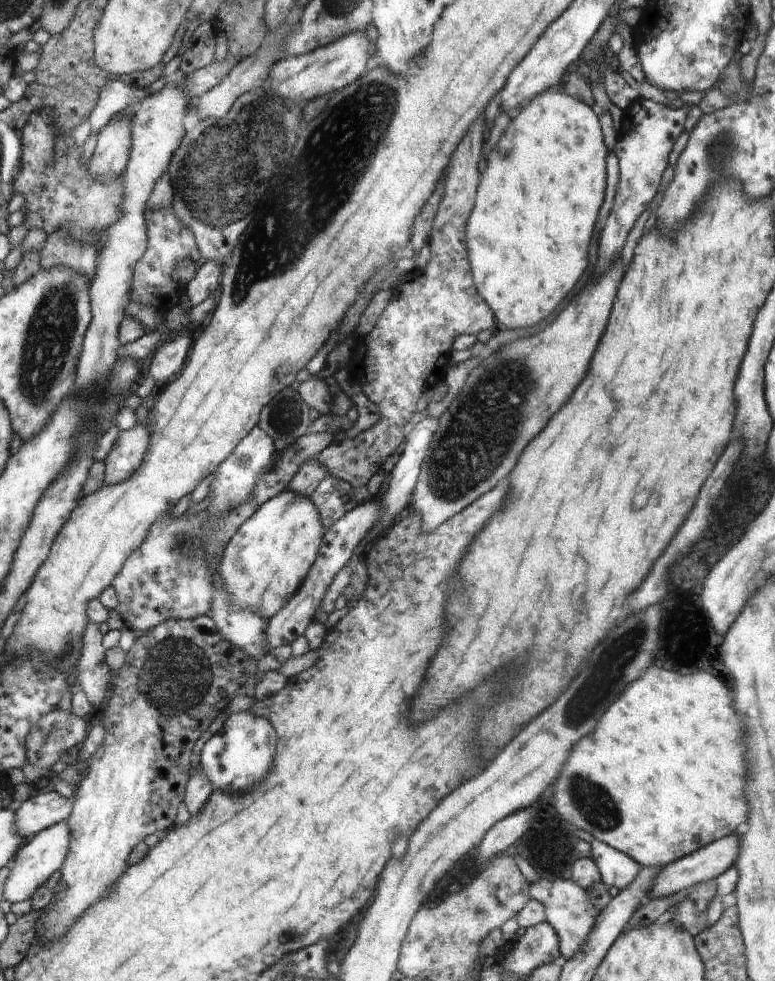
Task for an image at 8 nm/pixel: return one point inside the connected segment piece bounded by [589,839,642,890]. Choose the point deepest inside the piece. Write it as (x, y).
(616, 869)

